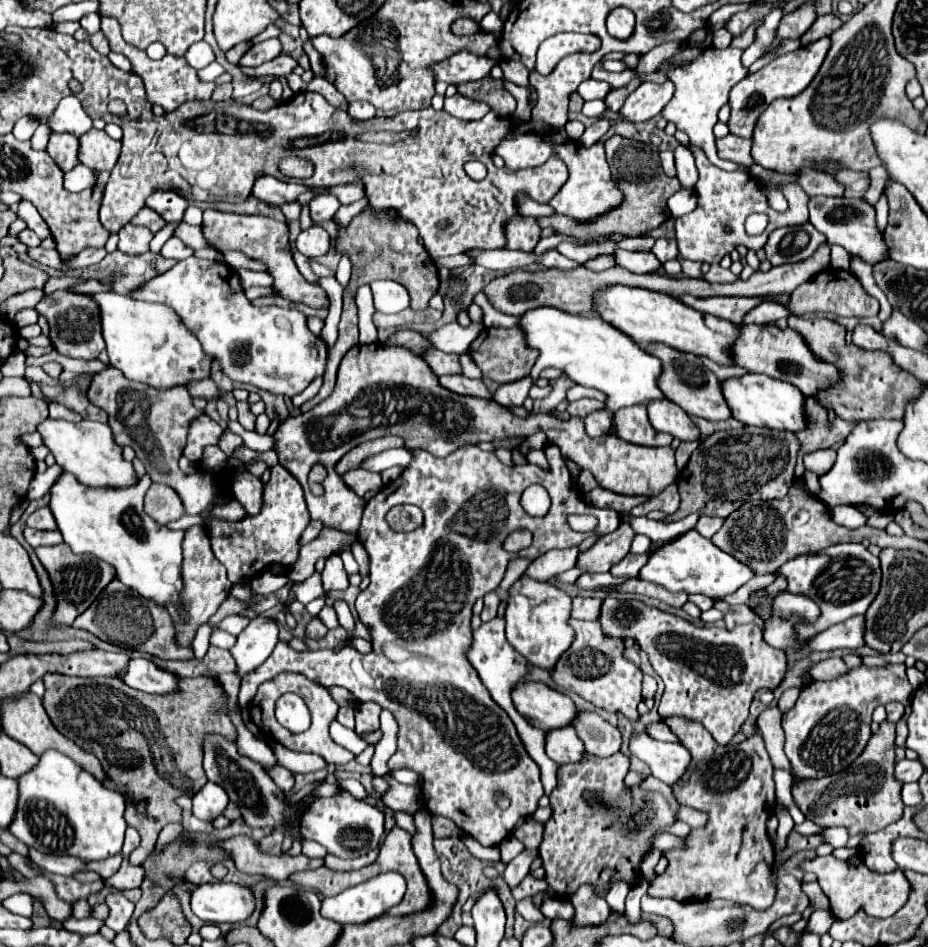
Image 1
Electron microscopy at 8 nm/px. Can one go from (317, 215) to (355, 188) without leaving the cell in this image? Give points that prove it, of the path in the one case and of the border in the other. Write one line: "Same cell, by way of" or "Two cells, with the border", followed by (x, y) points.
Two cells, with the border (327, 192), (329, 194), (336, 195), (336, 197), (338, 197), (339, 199), (339, 202), (341, 203), (341, 206)

